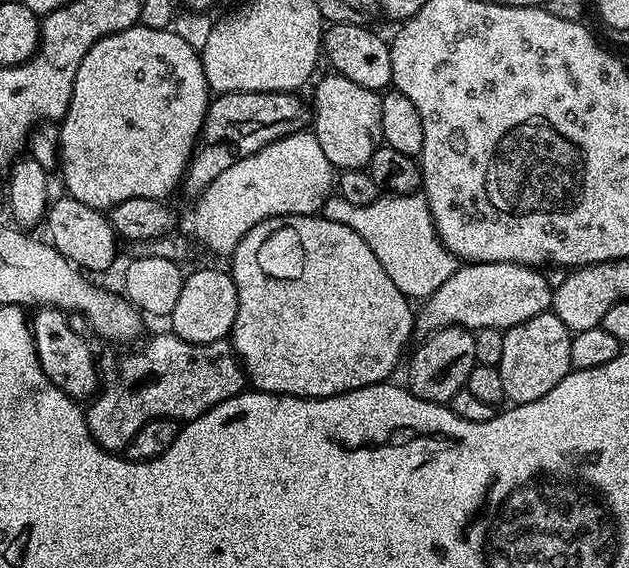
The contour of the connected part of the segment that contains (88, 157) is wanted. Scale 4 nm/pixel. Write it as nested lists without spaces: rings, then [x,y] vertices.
[[[135,25],[124,29],[115,35],[104,37],[88,49],[84,61],[80,61],[80,69],[76,73],[76,81],[72,89],[72,101],[68,105],[68,113],[60,120],[58,133],[58,150],[60,152],[60,172],[65,194],[72,196],[76,201],[84,201],[84,205],[92,205],[97,211],[105,212],[107,209],[120,205],[120,201],[132,201],[132,197],[145,199],[165,200],[166,195],[173,193],[183,182],[186,166],[190,163],[190,155],[194,152],[194,145],[198,142],[198,134],[202,132],[206,110],[210,107],[212,92],[208,81],[204,77],[204,65],[199,52],[184,41],[173,29],[148,29]]]

